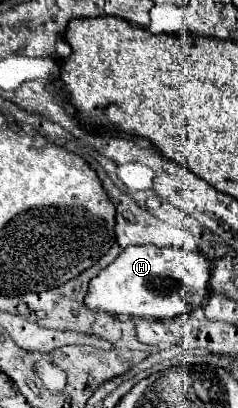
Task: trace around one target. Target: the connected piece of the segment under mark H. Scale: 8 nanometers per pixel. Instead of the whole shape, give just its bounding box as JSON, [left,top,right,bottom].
[84,245,210,319]

